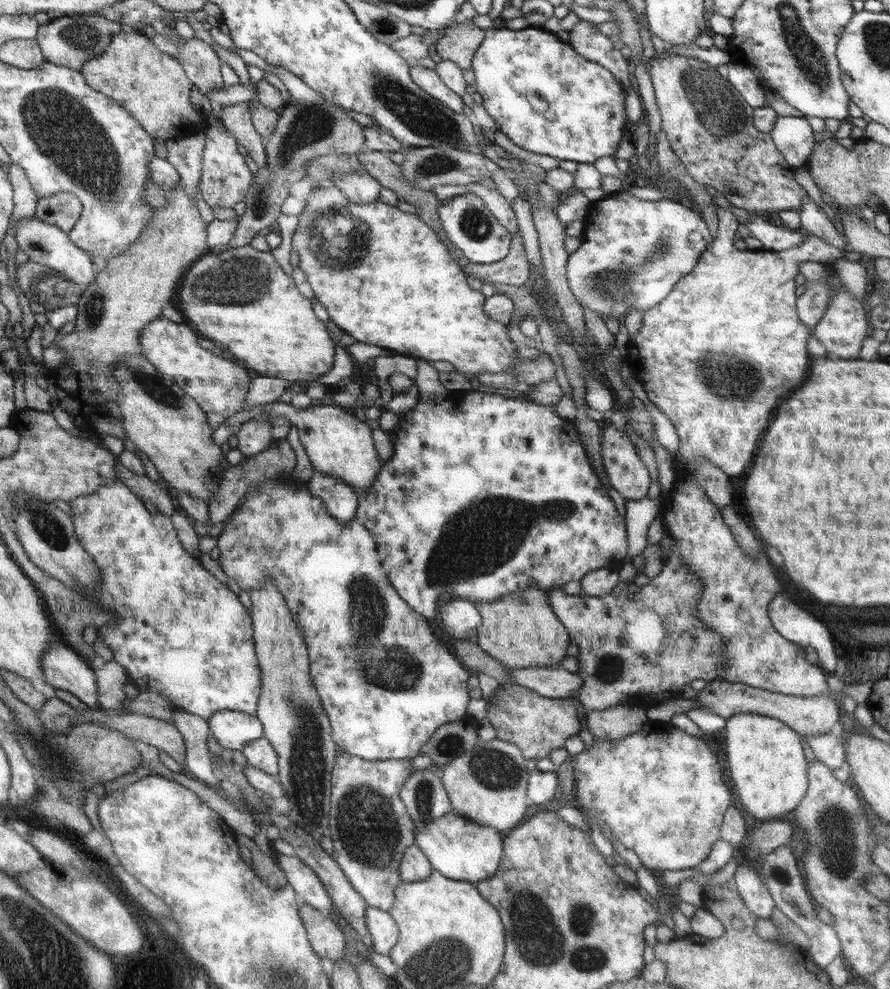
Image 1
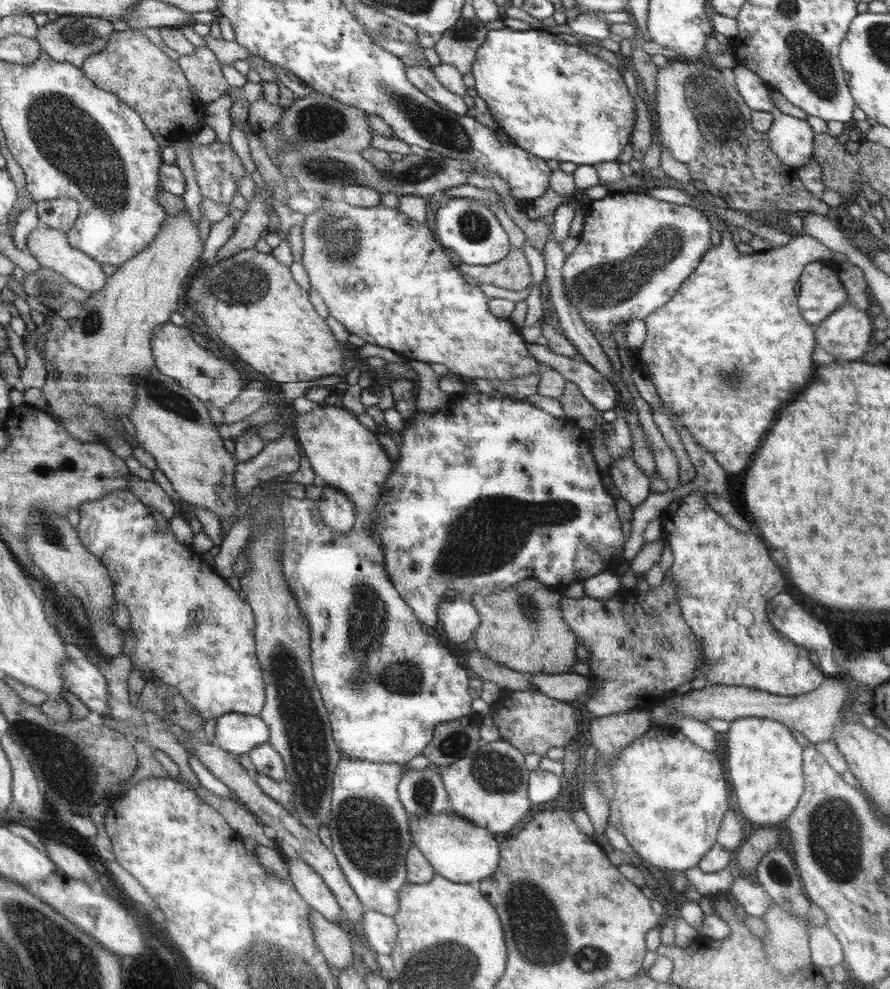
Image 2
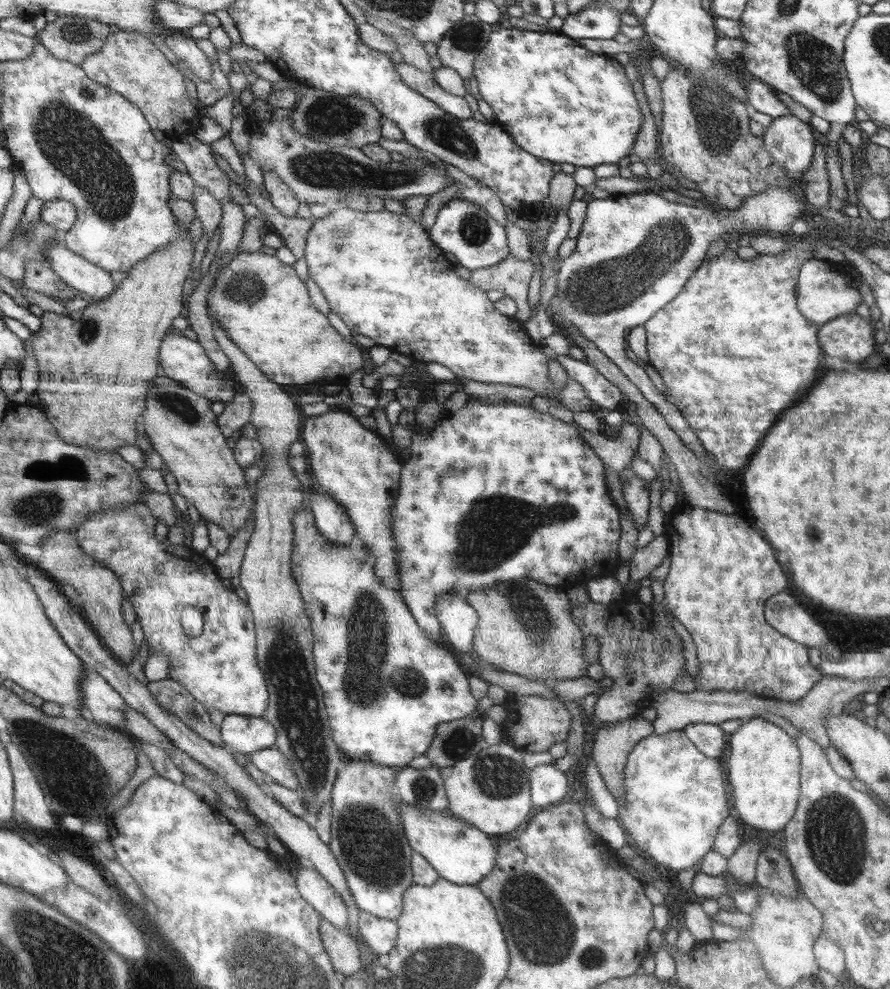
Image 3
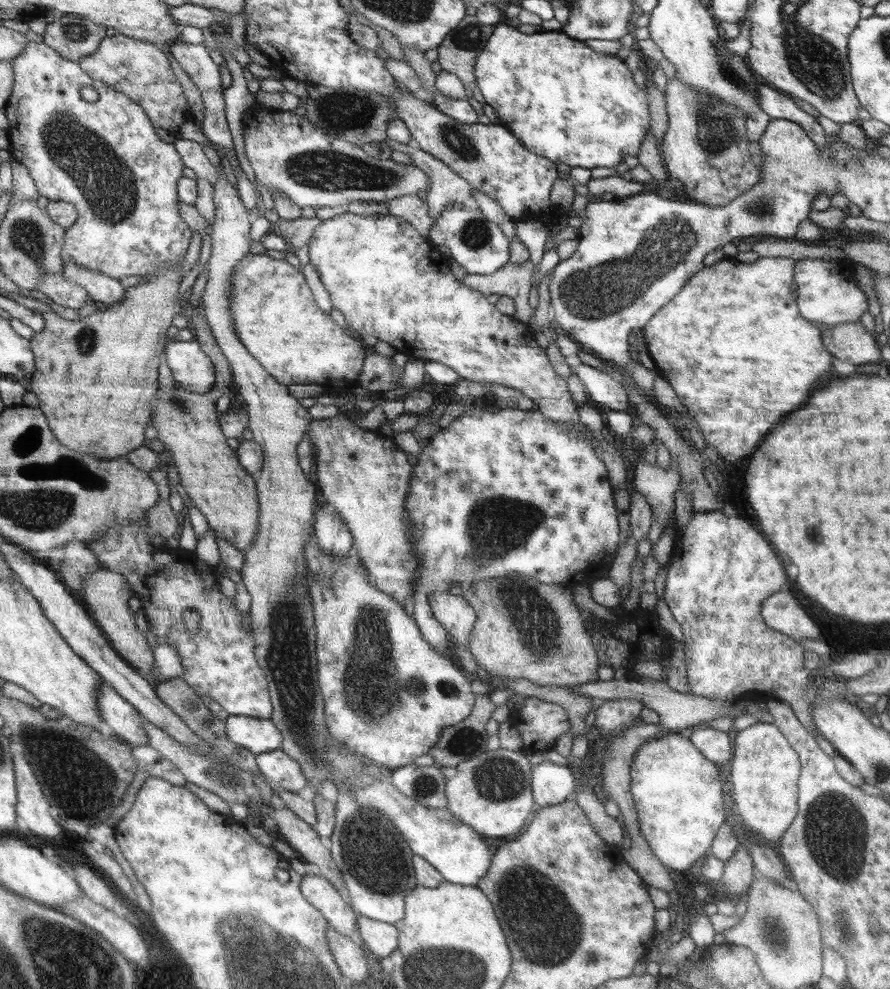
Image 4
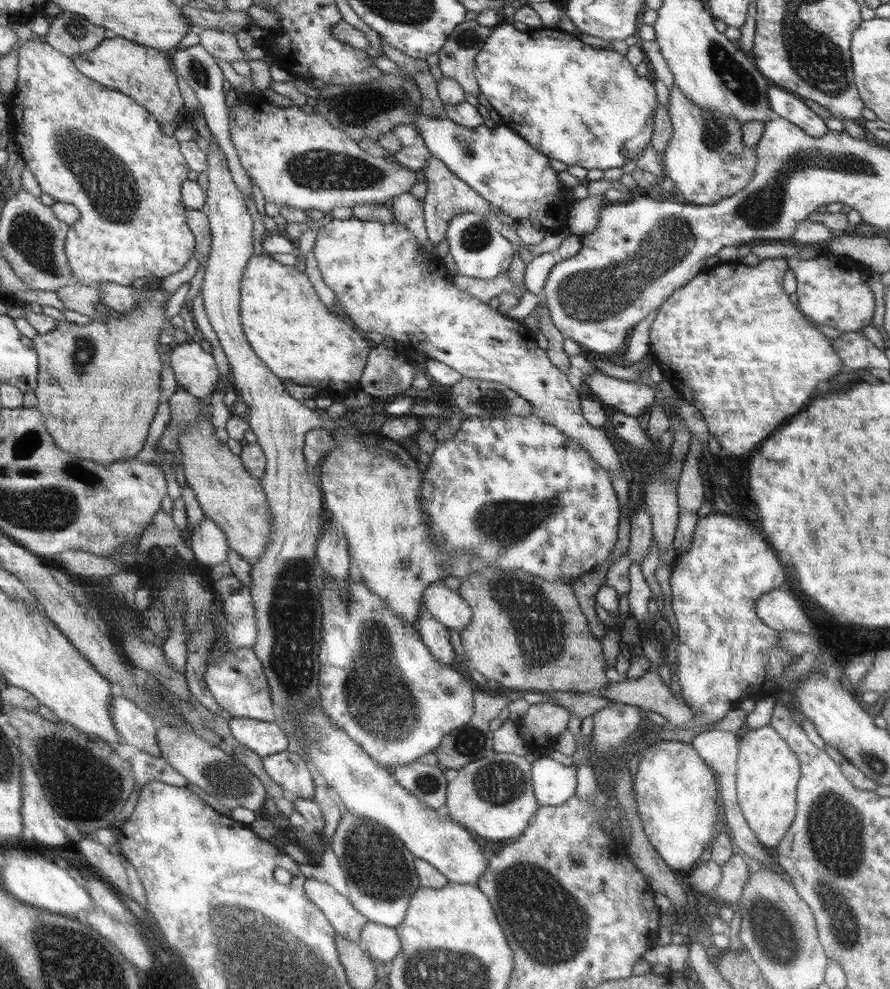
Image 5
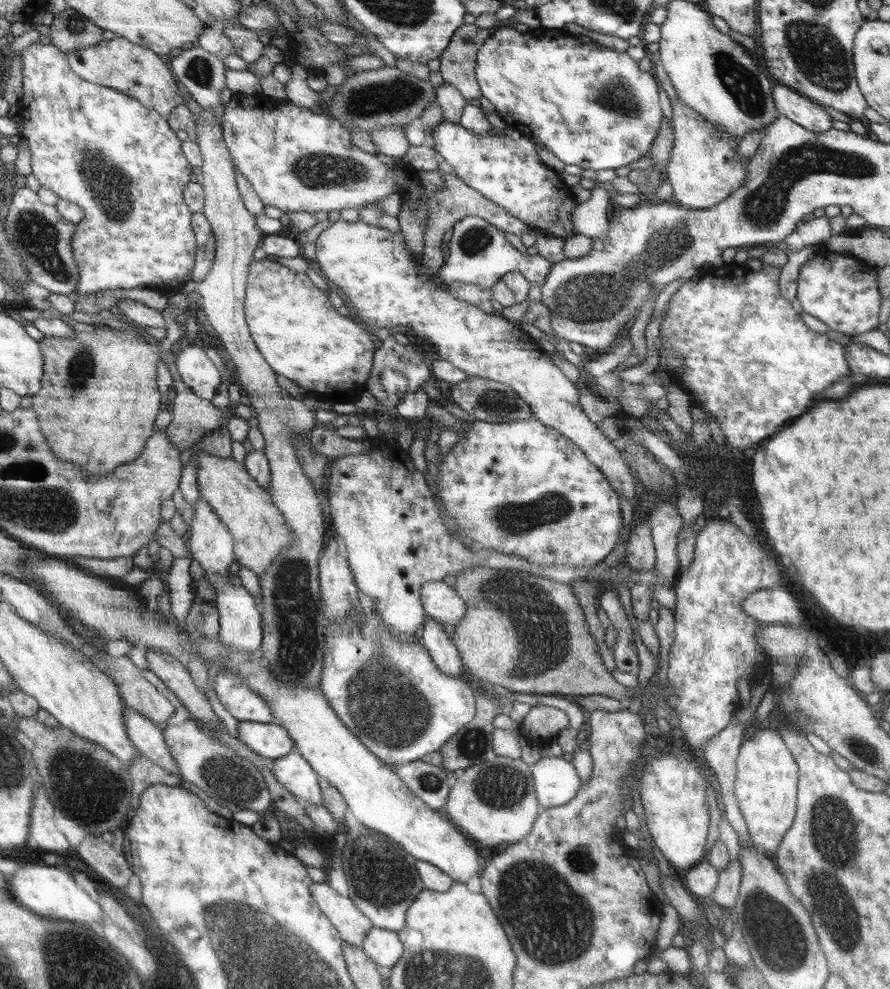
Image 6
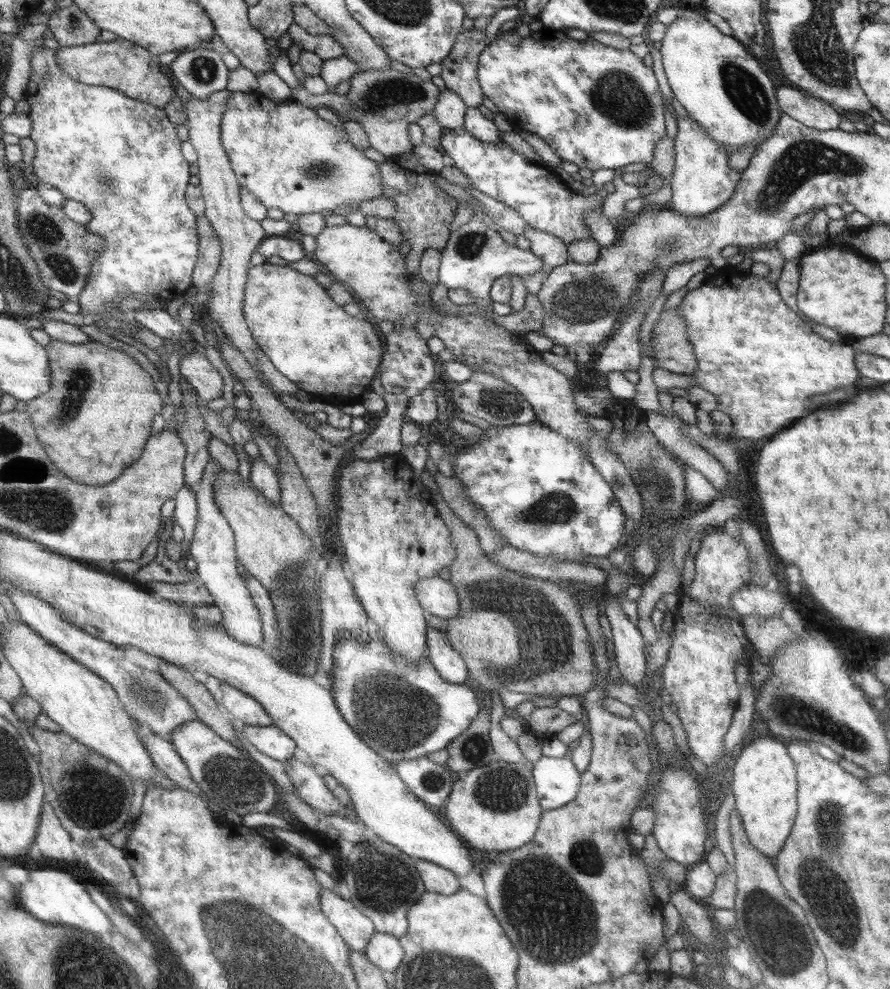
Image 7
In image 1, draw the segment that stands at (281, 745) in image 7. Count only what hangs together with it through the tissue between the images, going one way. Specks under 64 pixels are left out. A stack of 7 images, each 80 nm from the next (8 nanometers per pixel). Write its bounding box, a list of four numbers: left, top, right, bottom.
[208,710,263,749]

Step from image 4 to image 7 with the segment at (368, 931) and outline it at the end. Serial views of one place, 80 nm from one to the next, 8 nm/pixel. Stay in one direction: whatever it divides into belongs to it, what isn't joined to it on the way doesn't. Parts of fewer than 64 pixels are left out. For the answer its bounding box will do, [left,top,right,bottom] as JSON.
[363,931,405,972]

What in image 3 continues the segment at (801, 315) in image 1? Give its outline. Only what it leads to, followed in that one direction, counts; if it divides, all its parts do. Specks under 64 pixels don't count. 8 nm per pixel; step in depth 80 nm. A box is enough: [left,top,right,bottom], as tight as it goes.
[797,258,862,325]

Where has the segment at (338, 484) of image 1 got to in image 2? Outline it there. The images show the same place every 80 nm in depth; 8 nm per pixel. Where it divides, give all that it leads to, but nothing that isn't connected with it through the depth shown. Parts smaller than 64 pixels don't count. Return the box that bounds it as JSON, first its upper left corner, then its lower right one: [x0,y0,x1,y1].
[305,480,358,533]

